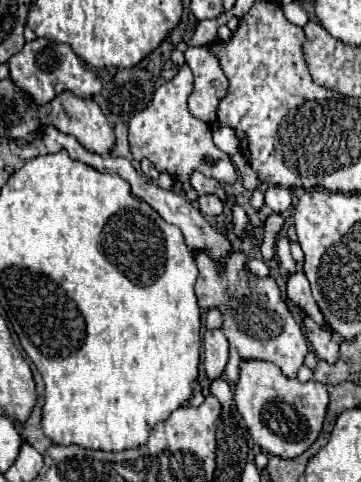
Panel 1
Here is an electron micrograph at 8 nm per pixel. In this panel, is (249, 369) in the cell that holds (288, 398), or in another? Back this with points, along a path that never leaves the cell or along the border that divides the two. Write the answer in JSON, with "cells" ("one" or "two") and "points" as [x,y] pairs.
{"cells":"one","points":[[278,381]]}

